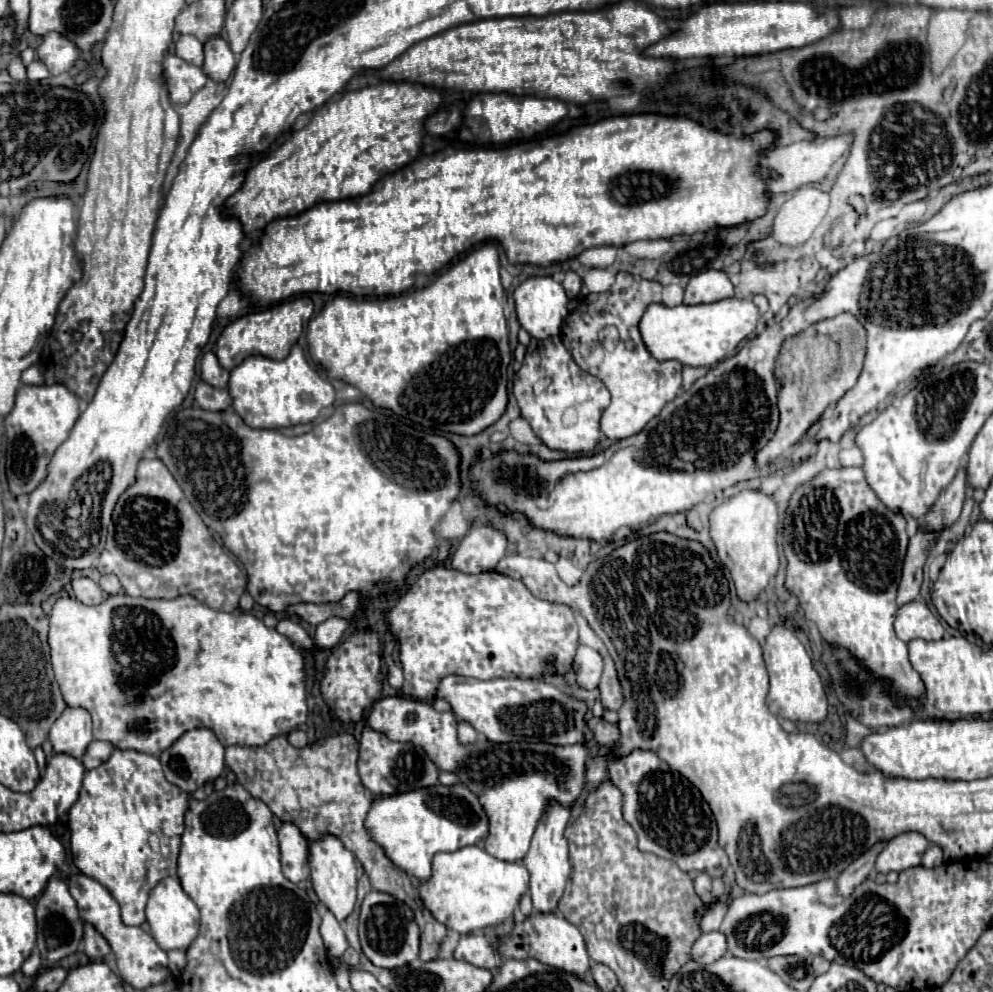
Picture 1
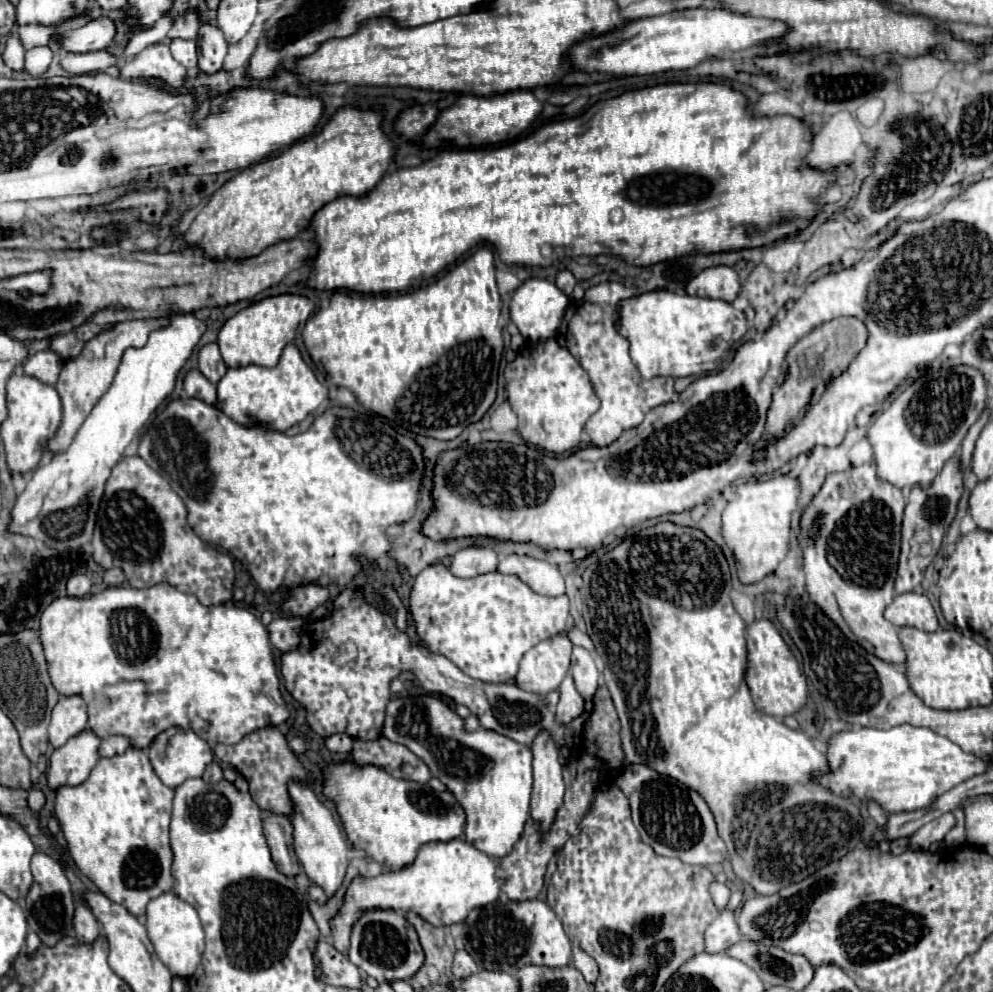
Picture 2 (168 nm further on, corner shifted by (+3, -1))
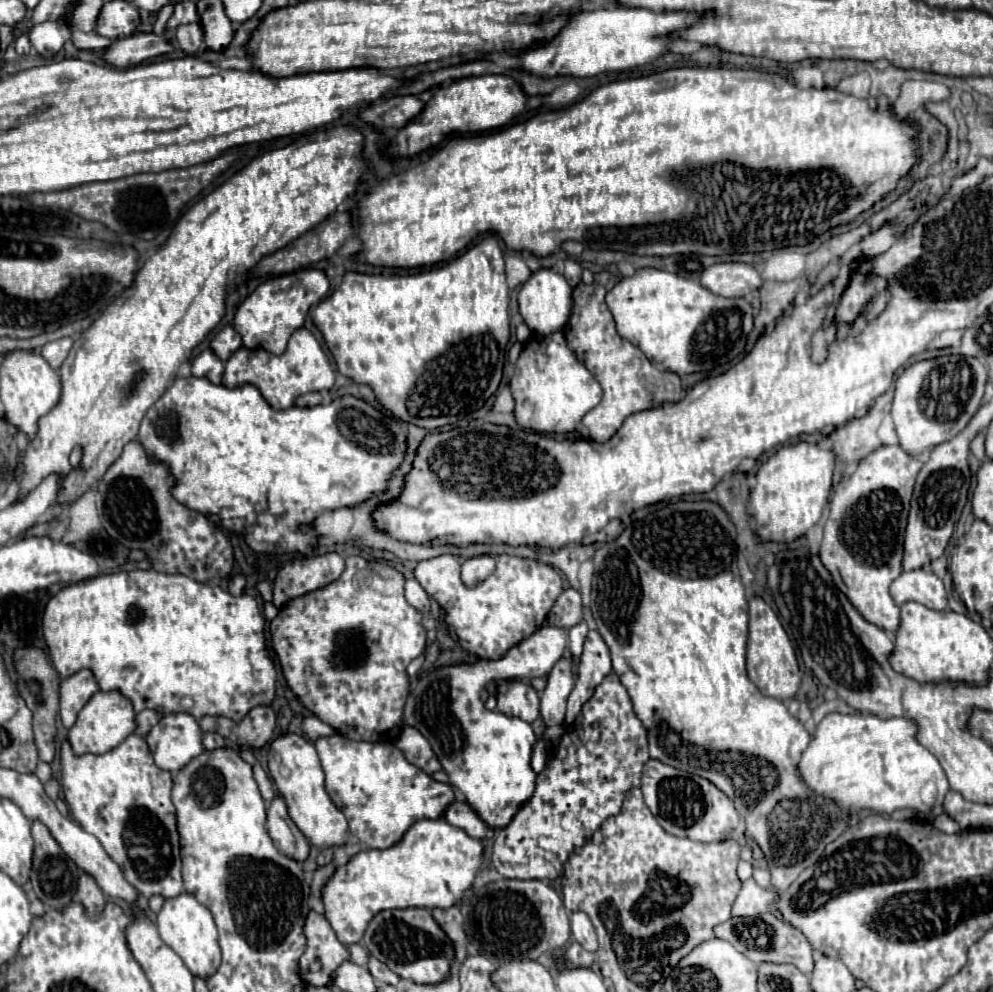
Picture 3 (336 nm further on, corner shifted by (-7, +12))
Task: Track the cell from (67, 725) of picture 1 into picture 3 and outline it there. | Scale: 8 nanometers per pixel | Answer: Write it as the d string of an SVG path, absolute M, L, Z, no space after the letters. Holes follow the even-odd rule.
M81 669L75 675L61 681L61 687L59 687L61 711L59 713L61 713L61 721L67 729L75 723L77 713L91 699L91 695L95 691L99 691L99 687L89 669Z

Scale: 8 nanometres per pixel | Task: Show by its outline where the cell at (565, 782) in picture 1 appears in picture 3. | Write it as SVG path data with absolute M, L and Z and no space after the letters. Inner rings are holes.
M543 625L499 659L447 665L423 675L407 697L403 713L405 725L415 727L431 743L449 775L449 783L465 795L467 803L471 803L491 827L505 827L511 815L519 811L519 803L525 803L535 789L535 771L529 765L535 733L529 723L517 717L485 709L481 691L491 681L545 677L565 651L567 631Z

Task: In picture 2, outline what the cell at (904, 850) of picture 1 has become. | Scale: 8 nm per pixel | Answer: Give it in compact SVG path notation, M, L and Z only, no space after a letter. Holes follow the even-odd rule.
M945 814L941 818L931 820L929 824L921 826L917 832L913 832L909 836L909 848L911 850L927 850L933 842L943 840L943 836L951 830L951 826L955 826L953 814Z

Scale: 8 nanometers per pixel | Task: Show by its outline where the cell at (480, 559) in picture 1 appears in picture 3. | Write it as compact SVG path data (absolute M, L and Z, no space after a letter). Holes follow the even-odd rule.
M485 555L485 557L473 557L473 559L467 559L463 565L461 565L461 581L467 585L467 587L475 587L479 585L481 581L485 581L491 571L495 569L495 559Z

